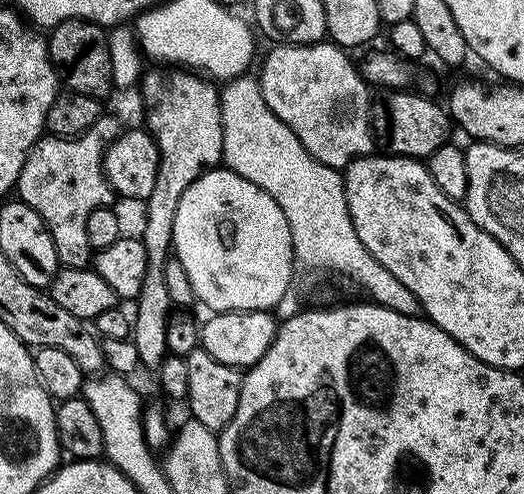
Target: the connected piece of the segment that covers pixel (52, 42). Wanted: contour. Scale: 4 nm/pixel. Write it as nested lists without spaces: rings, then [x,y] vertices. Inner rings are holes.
[[[70,18],[50,27],[47,51],[60,83],[70,93],[106,100],[116,89],[113,74],[113,45],[108,31],[84,18]]]

